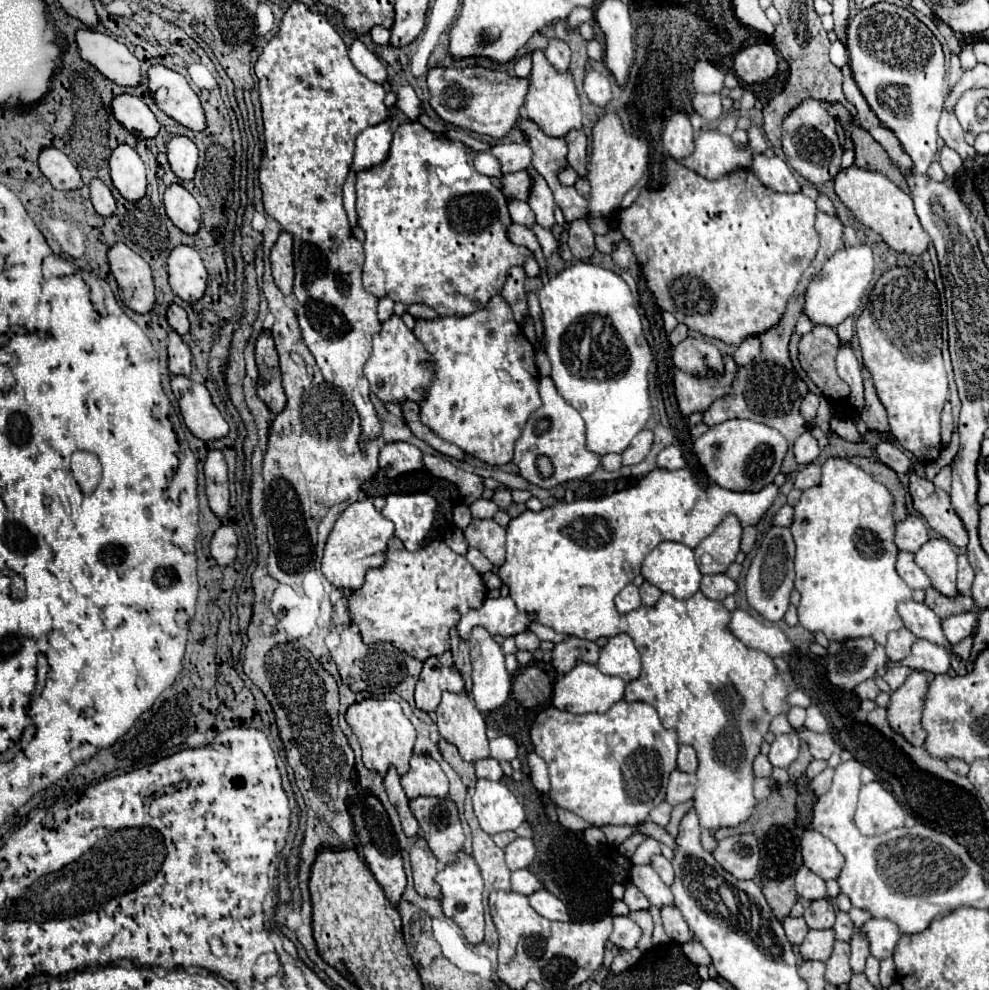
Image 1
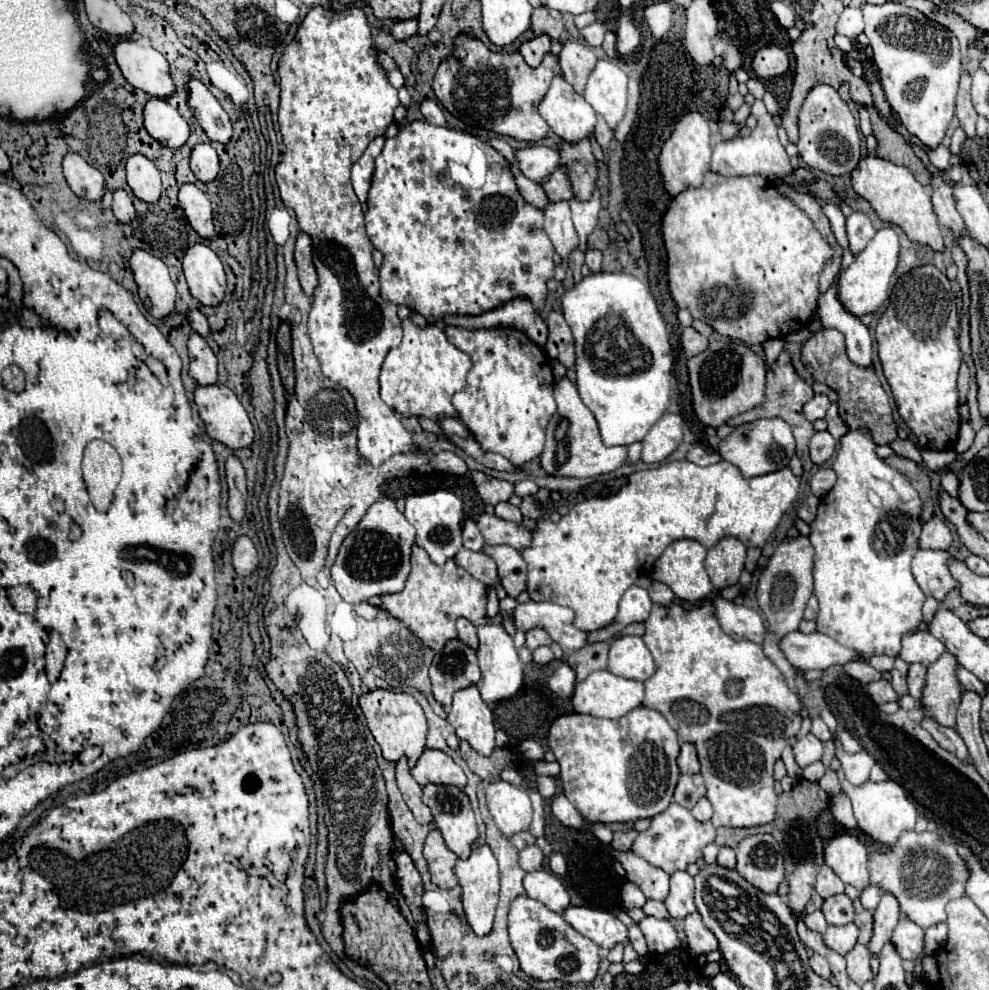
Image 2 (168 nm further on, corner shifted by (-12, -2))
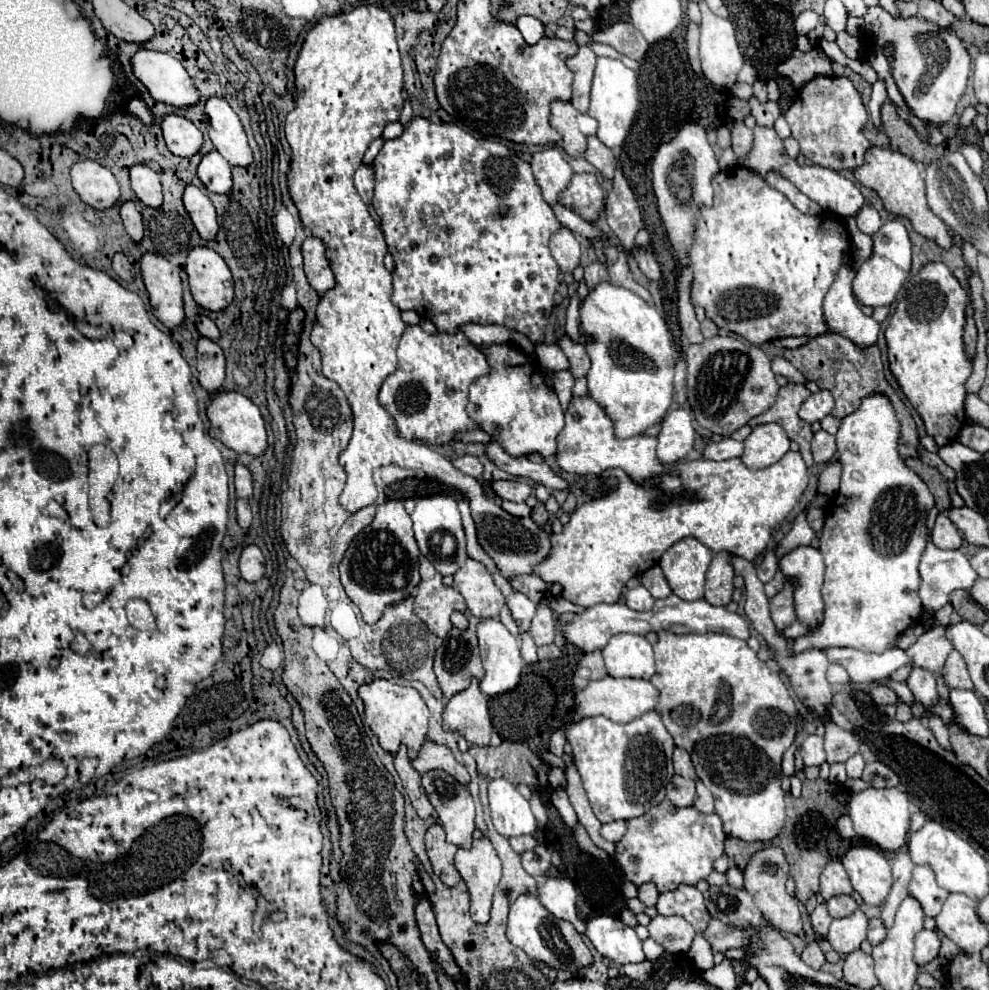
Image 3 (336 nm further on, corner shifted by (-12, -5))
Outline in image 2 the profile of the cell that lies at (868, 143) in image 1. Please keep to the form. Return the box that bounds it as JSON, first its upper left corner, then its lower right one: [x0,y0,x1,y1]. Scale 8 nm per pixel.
[868,107,930,185]

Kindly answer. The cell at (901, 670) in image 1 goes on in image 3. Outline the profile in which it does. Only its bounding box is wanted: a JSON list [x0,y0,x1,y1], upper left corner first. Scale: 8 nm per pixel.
[906,668,940,710]

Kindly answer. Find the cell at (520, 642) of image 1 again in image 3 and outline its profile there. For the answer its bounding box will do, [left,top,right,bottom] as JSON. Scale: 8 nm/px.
[530,596,556,646]

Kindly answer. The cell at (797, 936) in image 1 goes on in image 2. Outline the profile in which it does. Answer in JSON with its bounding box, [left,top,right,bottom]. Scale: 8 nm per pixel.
[802,909,828,933]

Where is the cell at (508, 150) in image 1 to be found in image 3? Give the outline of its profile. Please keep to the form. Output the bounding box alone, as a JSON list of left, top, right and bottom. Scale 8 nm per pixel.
[532,148,574,204]

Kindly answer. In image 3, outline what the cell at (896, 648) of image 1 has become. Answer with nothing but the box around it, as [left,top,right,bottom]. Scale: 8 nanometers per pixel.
[906,626,954,672]

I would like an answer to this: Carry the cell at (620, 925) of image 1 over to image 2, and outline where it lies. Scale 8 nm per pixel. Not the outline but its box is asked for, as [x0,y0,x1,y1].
[638,917,680,953]

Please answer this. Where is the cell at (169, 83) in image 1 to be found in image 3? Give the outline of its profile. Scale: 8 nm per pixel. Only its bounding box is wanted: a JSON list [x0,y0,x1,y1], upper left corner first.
[206,98,252,166]

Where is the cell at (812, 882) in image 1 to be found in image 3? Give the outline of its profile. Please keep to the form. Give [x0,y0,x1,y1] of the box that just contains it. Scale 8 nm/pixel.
[820,860,854,900]

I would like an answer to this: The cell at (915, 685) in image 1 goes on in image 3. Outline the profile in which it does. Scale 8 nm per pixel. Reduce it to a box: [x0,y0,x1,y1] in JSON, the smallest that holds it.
[942,652,972,690]

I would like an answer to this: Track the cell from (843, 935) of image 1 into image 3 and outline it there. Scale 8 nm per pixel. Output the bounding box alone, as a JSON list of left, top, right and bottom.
[868,920,886,946]

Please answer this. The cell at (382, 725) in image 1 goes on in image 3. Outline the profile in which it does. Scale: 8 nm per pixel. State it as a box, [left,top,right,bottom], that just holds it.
[358,678,428,760]

